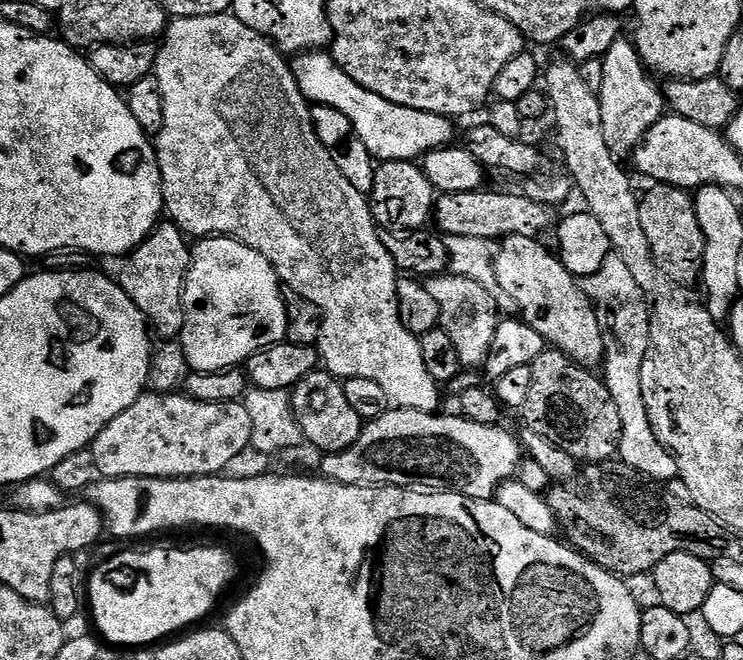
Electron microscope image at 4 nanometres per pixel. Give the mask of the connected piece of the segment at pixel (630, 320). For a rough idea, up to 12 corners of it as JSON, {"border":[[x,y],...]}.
{"border":[[615,254],[591,277],[602,324],[632,356],[614,383],[619,459],[645,478],[675,481],[642,398],[650,308]]}

